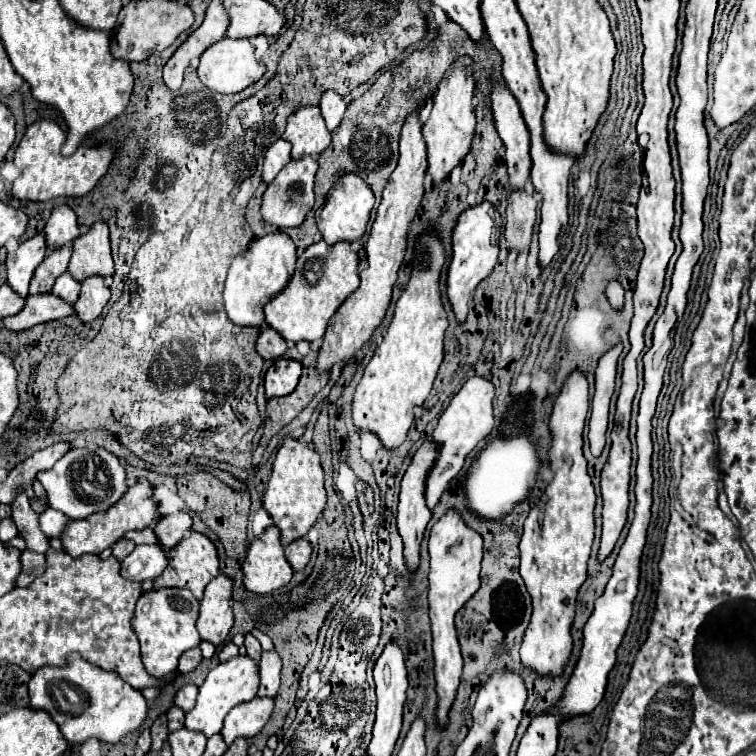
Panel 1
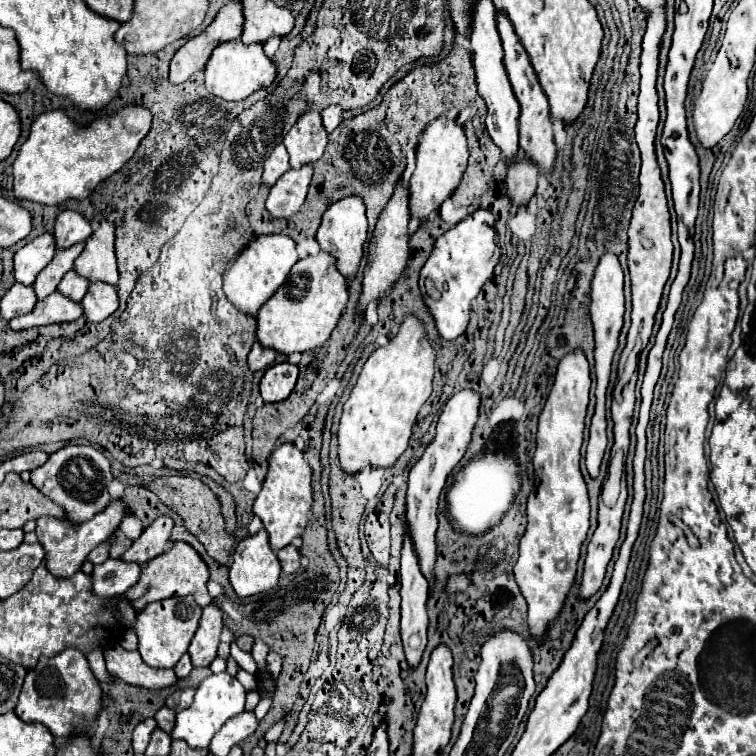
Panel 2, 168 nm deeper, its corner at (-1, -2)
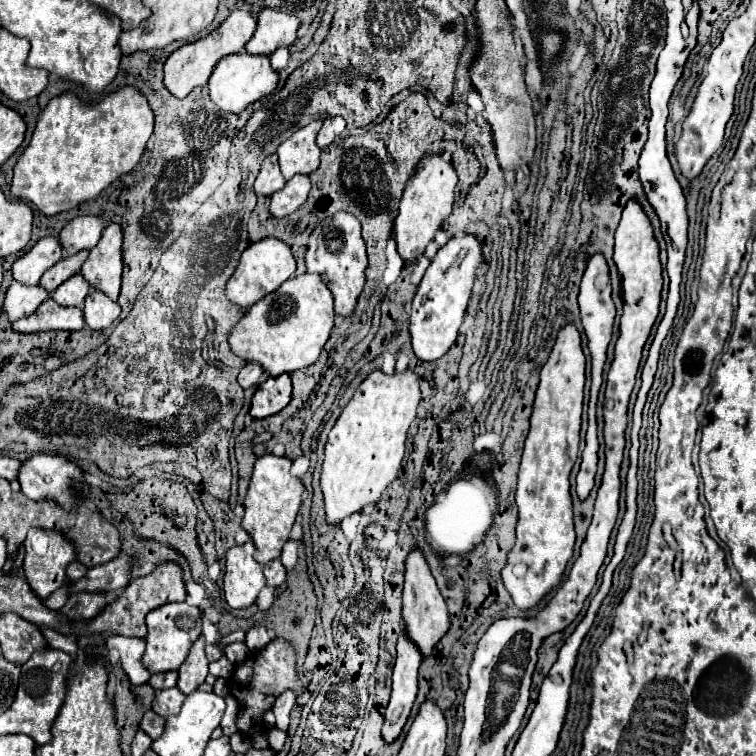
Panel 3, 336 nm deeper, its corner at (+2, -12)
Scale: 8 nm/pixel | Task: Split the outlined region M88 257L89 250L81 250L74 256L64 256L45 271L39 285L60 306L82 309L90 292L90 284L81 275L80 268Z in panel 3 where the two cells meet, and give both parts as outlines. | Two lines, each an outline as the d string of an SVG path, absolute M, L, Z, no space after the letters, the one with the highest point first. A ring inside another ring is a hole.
M81 250L74 256L64 256L57 264L45 271L39 285L49 294L53 293L59 285L65 283L65 280L72 278L74 274L80 273L81 265L88 257L89 250Z
M81 273L74 274L72 278L65 280L64 284L50 294L60 306L77 307L82 309L85 298L90 292L90 284L83 278Z

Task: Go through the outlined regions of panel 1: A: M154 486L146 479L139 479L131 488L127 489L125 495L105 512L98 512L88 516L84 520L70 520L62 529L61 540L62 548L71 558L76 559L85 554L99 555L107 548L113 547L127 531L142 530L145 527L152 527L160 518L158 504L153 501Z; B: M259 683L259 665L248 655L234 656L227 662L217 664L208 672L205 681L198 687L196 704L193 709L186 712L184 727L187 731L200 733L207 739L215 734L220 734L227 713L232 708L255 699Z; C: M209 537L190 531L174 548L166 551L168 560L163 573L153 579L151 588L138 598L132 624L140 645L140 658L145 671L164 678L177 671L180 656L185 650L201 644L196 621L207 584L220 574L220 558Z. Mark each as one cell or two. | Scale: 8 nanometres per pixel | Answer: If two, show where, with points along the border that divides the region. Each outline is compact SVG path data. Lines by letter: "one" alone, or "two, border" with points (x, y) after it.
A: one
B: one
C: two, border (151, 589), (158, 589), (160, 587), (185, 588), (199, 600)

